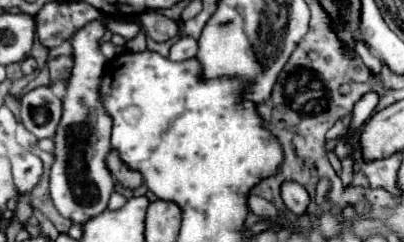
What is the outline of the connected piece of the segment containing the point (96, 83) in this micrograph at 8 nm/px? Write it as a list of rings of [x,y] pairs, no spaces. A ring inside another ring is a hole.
[[[101,19],[83,25],[71,39],[73,45],[73,67],[63,93],[63,115],[53,137],[55,161],[51,167],[51,197],[57,211],[73,219],[75,223],[85,223],[85,219],[97,217],[107,209],[109,195],[113,193],[115,179],[107,167],[107,155],[111,151],[111,127],[113,119],[103,107],[101,77],[105,67],[105,55],[99,51],[99,41],[107,27]]]

